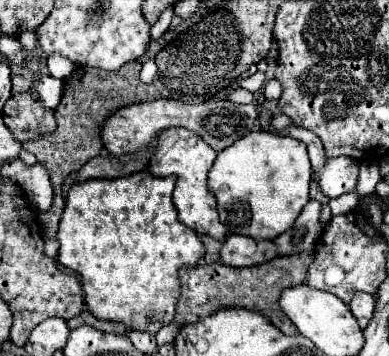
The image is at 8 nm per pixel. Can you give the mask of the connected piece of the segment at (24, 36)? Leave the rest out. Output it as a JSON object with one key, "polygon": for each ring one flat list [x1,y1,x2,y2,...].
{"polygon":[[25,30,19,34,19,40,25,48,25,60,31,60,33,58,33,48,37,44,37,30]]}

